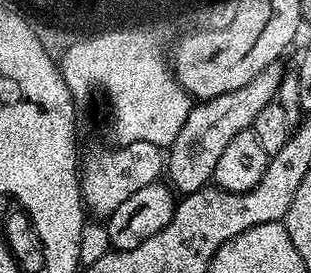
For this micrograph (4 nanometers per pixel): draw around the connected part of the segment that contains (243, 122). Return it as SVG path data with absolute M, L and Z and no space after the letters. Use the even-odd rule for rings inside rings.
M280 62L270 64L262 68L262 72L258 72L250 84L242 84L242 88L234 88L234 92L206 98L193 105L186 116L186 124L182 124L178 136L174 136L166 150L166 178L177 195L193 194L213 181L214 168L218 168L218 160L226 144L230 144L238 132L251 130L254 116L258 116L266 104L274 101L286 73L285 67L282 67Z

